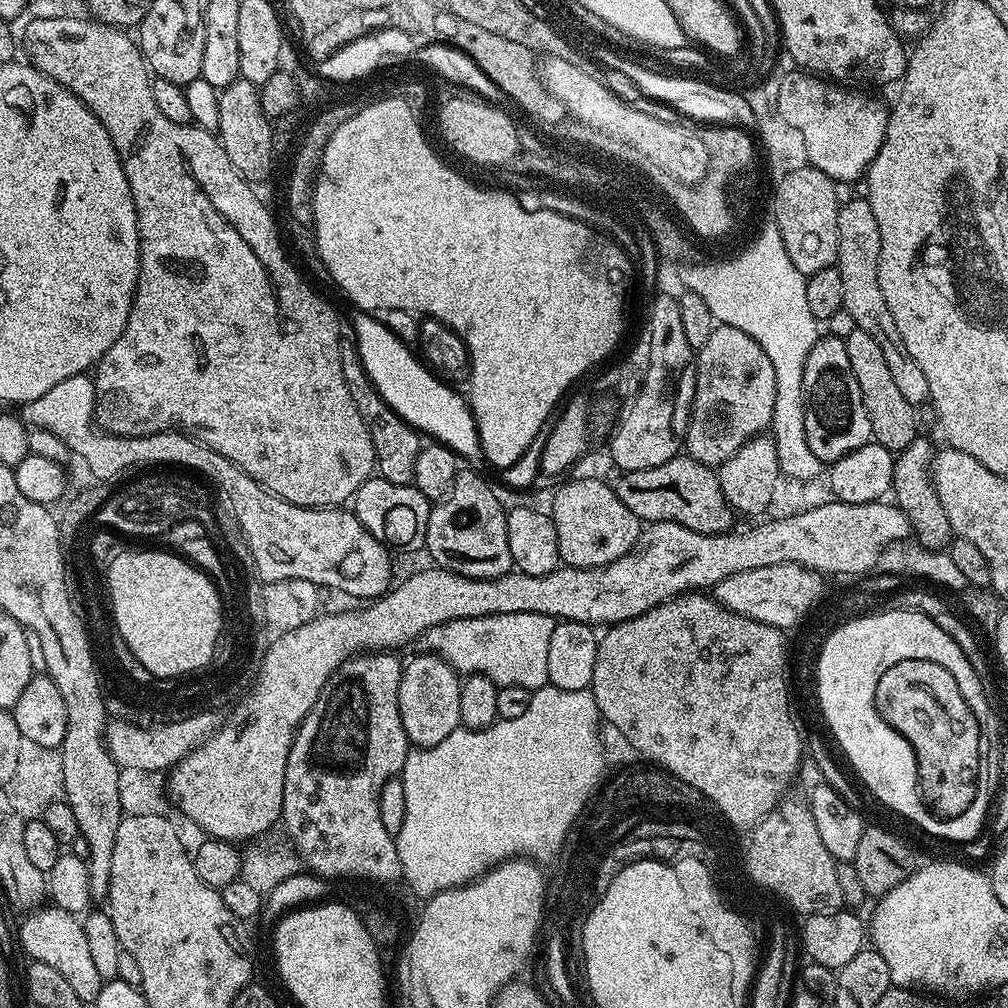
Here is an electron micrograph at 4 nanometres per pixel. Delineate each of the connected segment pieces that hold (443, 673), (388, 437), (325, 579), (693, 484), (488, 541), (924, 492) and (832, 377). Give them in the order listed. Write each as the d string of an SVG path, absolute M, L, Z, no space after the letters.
M439 654L425 655L416 656L409 664L407 661L403 665L398 686L402 726L413 749L438 746L438 742L442 742L446 734L454 734L454 730L461 727L461 677Z
M341 335L340 352L342 374L346 378L346 386L350 386L354 406L374 442L374 450L376 451L375 471L382 479L395 484L412 484L414 466L418 463L418 454L422 447L421 433L403 420L380 396L379 390L372 384L372 380L364 368L357 343L351 335Z
M85 374L83 376L75 376L74 378L66 378L62 382L58 382L58 386L54 386L50 390L46 390L46 394L42 394L42 398L34 398L34 402L29 404L19 405L18 415L20 421L28 425L29 429L41 428L56 434L58 438L62 440L68 447L73 457L80 456L80 460L85 464L86 467L92 471L91 479L96 482L112 482L115 476L123 474L127 468L136 468L139 464L177 464L180 468L189 468L192 472L201 472L204 476L209 476L210 479L216 483L218 491L224 495L224 504L232 511L232 516L236 519L238 532L245 535L247 538L252 540L252 549L256 553L257 565L260 565L258 574L262 579L269 579L271 577L282 577L282 576L297 576L299 580L307 581L309 585L315 586L315 584L321 584L324 588L333 588L336 592L345 592L348 596L361 596L361 601L368 602L373 598L384 595L385 592L389 591L393 587L394 579L392 580L392 560L389 549L385 545L381 544L380 541L374 538L374 534L370 534L370 530L366 530L366 526L362 526L362 522L358 522L355 512L349 510L344 506L333 506L330 508L307 508L306 506L298 506L297 504L291 504L286 502L282 498L278 498L273 492L268 492L260 485L254 478L250 478L248 473L243 472L237 464L230 462L230 458L226 458L222 454L218 454L214 450L210 450L206 445L200 443L198 440L192 439L191 436L185 436L183 432L155 432L149 436L116 436L112 432L106 432L96 422L96 382L91 375Z
M681 454L670 458L670 462L662 462L662 466L625 472L619 478L614 487L618 498L622 498L622 506L642 522L674 522L702 534L718 534L733 527L734 513L722 494L717 469L698 462L693 456Z
M476 470L460 471L454 478L454 490L450 490L444 500L432 504L424 548L432 555L431 563L435 567L462 574L466 578L489 580L513 571L514 565L510 554L510 538L506 538L508 513L496 497L496 488L488 485L480 475Z
M923 438L912 440L910 446L895 453L896 465L894 466L891 495L894 497L896 507L903 510L910 518L915 543L919 547L939 552L951 545L954 533L950 526L950 518L946 518L946 510L942 510L942 502L938 502L936 485L932 483L933 455L934 447L932 448L930 441L923 440Z
M821 335L810 350L804 367L804 417L806 418L806 442L811 453L821 462L831 462L858 450L858 446L872 440L870 418L866 418L866 406L862 406L862 390L858 390L858 378L850 366L846 346L836 336Z

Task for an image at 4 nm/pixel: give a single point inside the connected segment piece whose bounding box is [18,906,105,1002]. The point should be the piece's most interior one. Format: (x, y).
(52, 935)

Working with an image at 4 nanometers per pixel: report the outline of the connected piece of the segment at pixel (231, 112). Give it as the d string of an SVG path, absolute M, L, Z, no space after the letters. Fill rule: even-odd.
M243 78L230 82L230 86L219 89L218 100L218 126L217 131L236 169L247 180L253 182L267 181L264 172L274 157L274 145L271 142L271 134L274 131L273 121L262 110L260 101L260 89Z

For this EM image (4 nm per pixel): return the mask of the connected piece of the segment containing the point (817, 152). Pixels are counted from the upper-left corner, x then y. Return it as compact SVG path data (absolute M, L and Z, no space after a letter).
M792 70L789 76L781 75L779 81L777 111L802 132L807 163L837 182L856 180L859 176L861 179L884 141L889 105L871 96L868 93L871 91L845 86L803 70Z

